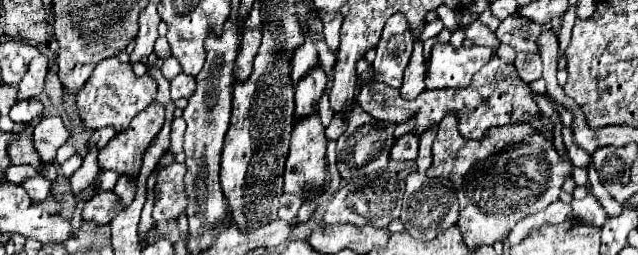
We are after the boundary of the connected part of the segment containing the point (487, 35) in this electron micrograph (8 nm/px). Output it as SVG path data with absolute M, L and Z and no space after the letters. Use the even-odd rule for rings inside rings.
M479 19L473 21L473 23L467 27L465 35L467 35L473 43L477 43L477 45L487 45L487 47L491 47L491 49L497 49L497 47L499 47L499 41L497 41L495 33L493 33L491 29L487 29Z

